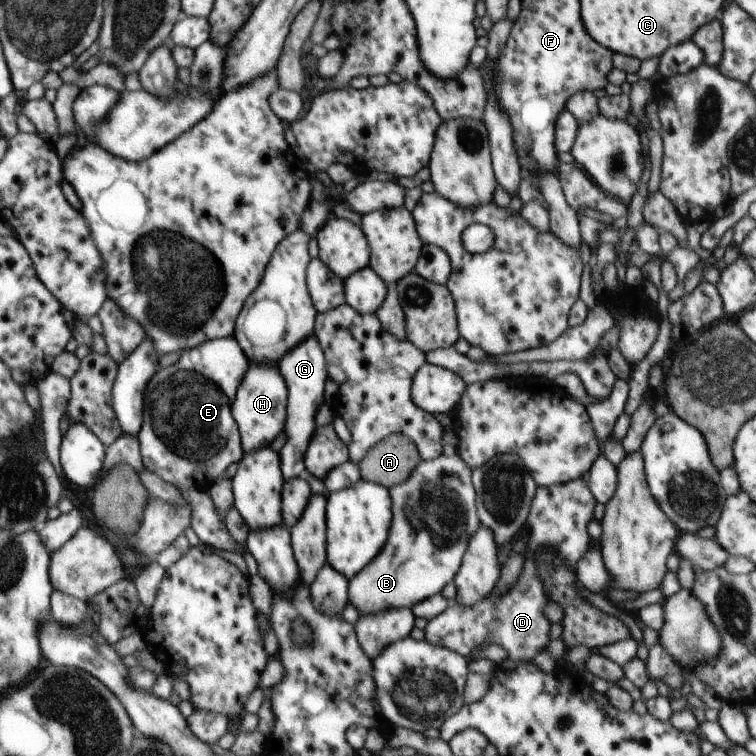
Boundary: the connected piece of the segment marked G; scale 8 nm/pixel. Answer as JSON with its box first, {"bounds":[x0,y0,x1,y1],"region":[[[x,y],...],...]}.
{"bounds":[277,334,329,480],"region":[[[313,334],[297,347],[288,351],[277,366],[279,373],[283,376],[287,384],[287,419],[285,422],[286,442],[279,452],[280,468],[285,480],[300,477],[306,474],[305,454],[317,429],[318,409],[325,402],[325,384],[329,378],[326,368],[326,359],[319,345],[317,338]]]}

